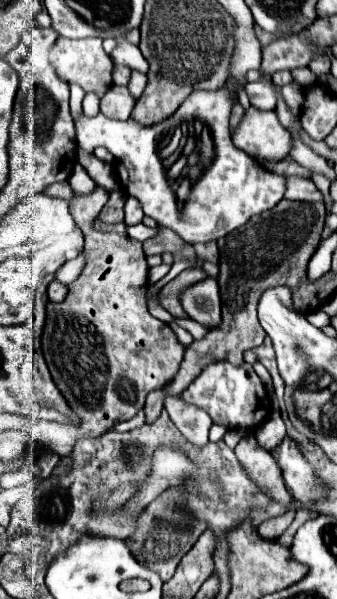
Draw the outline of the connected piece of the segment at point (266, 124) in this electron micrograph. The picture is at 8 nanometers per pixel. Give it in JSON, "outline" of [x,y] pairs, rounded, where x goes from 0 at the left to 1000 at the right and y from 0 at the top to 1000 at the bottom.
{"outline":[[[736,177],[694,217],[694,240],[760,267],[837,267],[861,254],[861,220],[831,207],[813,184]]]}

